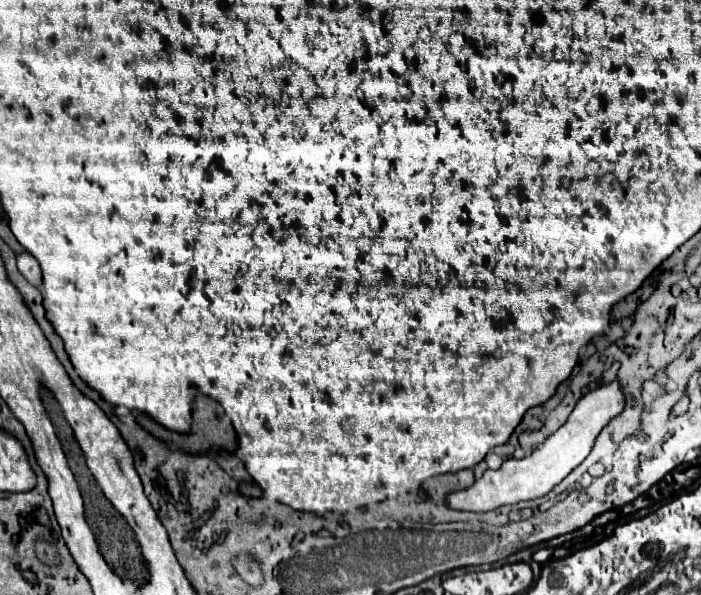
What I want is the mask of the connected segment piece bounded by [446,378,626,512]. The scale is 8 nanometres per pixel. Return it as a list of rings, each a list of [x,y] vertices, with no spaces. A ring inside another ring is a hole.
[[[620,380],[604,382],[598,388],[592,388],[586,396],[582,396],[568,416],[568,420],[550,436],[544,444],[540,444],[532,454],[524,456],[522,460],[508,458],[498,470],[486,470],[482,478],[478,478],[470,488],[450,492],[446,496],[446,506],[452,510],[466,510],[466,512],[490,512],[506,504],[518,504],[534,498],[546,496],[558,482],[562,482],[576,466],[580,466],[590,450],[602,428],[622,414],[624,410],[624,388]]]

